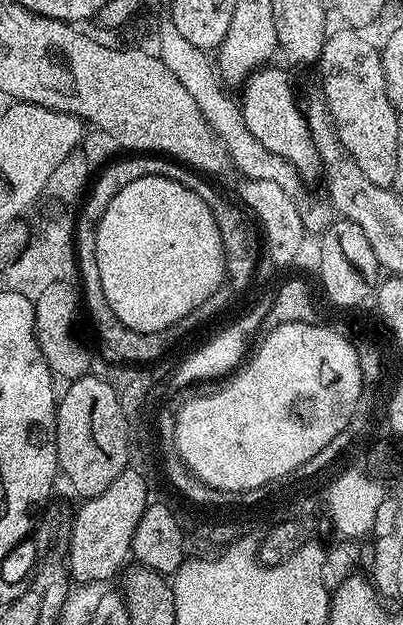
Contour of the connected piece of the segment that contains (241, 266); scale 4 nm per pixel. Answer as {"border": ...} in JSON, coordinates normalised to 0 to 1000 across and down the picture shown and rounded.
{"border":[[[318,245],[305,251],[310,254],[283,256],[241,286],[236,282],[233,291],[206,320],[208,333],[201,334],[199,352],[189,357],[189,366],[184,365],[189,432],[196,451],[206,456],[233,456],[233,443],[243,443],[238,362],[253,354],[253,341],[263,341],[263,328],[273,328],[273,322],[283,322],[283,315],[293,315],[293,309],[303,309],[303,302],[313,302],[313,296],[323,296],[323,290],[342,290],[342,283],[390,280],[462,296],[462,302],[471,302],[471,309],[491,309],[491,315],[501,315],[501,322],[511,322],[556,387],[556,438],[563,451],[568,454],[576,451],[586,459],[610,458],[623,450],[625,438],[638,438],[645,426],[650,382],[640,374],[638,358],[623,349],[615,352],[600,341],[605,338],[586,325],[588,333],[571,320],[553,318],[553,310],[543,304],[516,306],[519,288],[504,278],[387,245]]]}

